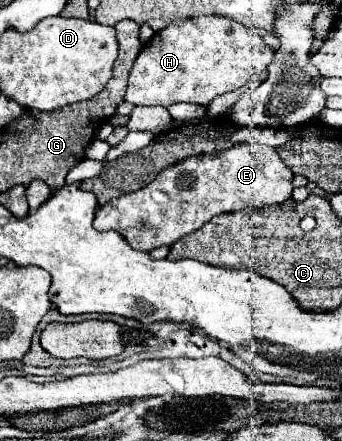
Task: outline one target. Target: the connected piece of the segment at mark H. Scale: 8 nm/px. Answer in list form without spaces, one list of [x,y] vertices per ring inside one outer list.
[[[200,16],[200,18],[186,18],[172,26],[166,26],[164,30],[156,32],[150,42],[142,46],[142,52],[138,54],[130,78],[128,78],[128,90],[124,100],[132,102],[134,106],[172,106],[176,102],[192,102],[208,106],[216,96],[222,96],[226,92],[234,92],[248,84],[254,74],[260,76],[268,64],[274,58],[274,50],[264,42],[262,34],[258,34],[256,28],[248,28],[240,22],[234,22],[224,16]]]

